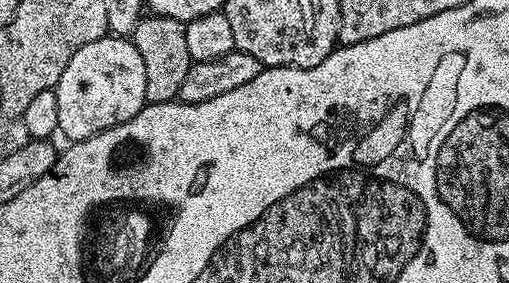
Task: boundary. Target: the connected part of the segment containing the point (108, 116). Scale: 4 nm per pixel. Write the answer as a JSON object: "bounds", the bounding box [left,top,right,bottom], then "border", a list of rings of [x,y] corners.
{"bounds":[56,35,147,142],"border":[[[106,35],[95,39],[95,43],[87,43],[87,47],[79,47],[75,55],[71,55],[71,63],[59,75],[56,87],[59,99],[59,123],[57,128],[60,136],[69,138],[70,142],[86,141],[95,133],[110,129],[116,125],[127,123],[145,106],[147,95],[147,74],[143,68],[143,59],[133,45],[132,40],[125,35]]]}

